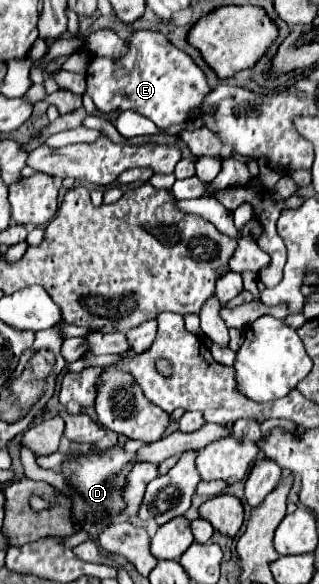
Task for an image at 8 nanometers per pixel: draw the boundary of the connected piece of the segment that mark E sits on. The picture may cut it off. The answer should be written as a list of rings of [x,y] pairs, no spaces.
[[[134,31],[126,37],[126,43],[128,51],[120,59],[94,59],[86,71],[86,93],[92,97],[96,109],[100,113],[132,109],[152,119],[158,129],[186,123],[190,111],[200,107],[210,91],[202,69],[158,31]]]

